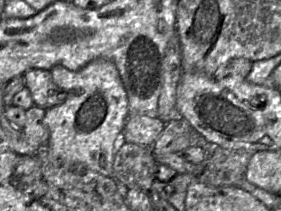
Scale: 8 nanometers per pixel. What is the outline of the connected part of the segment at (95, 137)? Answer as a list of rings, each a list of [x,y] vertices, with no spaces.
[[[95,59],[79,71],[70,71],[61,65],[54,66],[50,71],[55,84],[66,92],[66,99],[60,105],[46,110],[44,120],[50,138],[45,149],[55,158],[82,163],[103,176],[113,177],[116,150],[129,116],[127,92],[116,66],[109,60]]]

